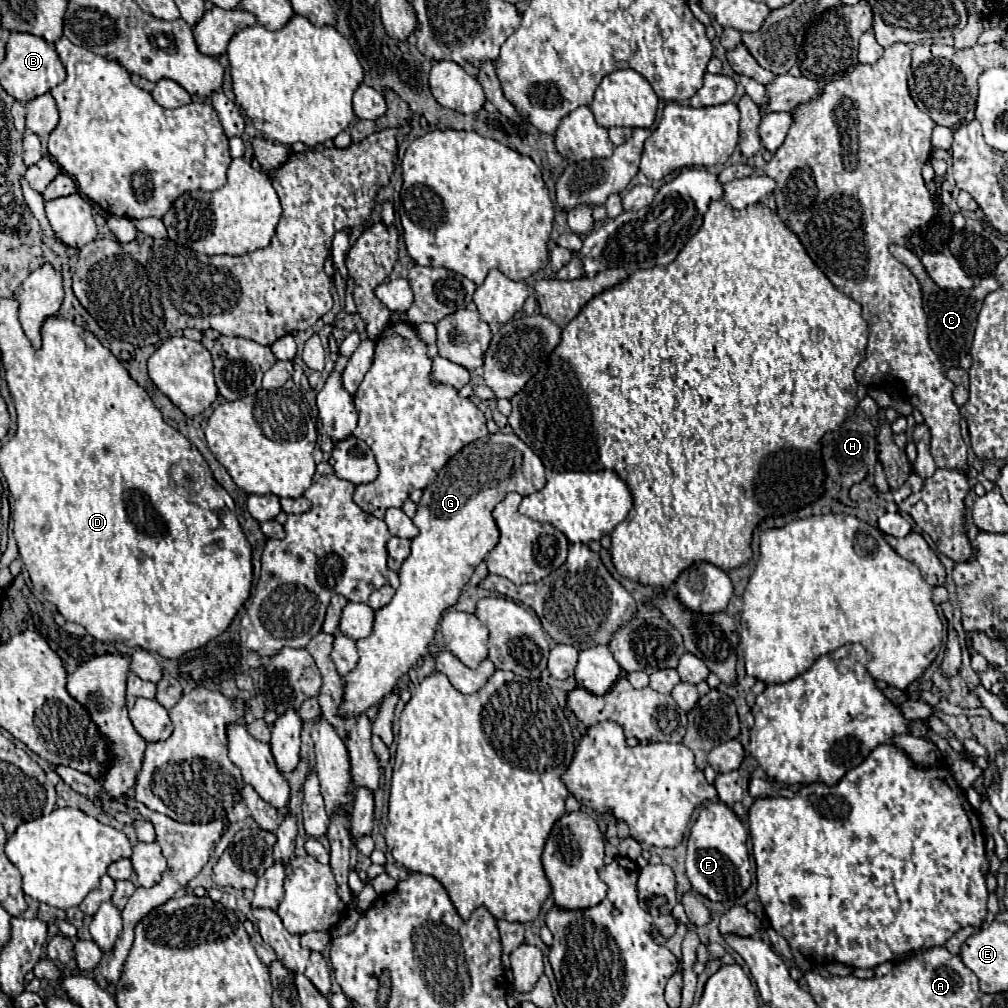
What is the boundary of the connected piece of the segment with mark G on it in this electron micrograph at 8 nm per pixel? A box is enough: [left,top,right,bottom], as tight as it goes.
[339,432,545,716]

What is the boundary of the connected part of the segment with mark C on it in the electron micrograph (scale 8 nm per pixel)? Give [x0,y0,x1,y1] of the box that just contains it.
[889,246,999,368]

